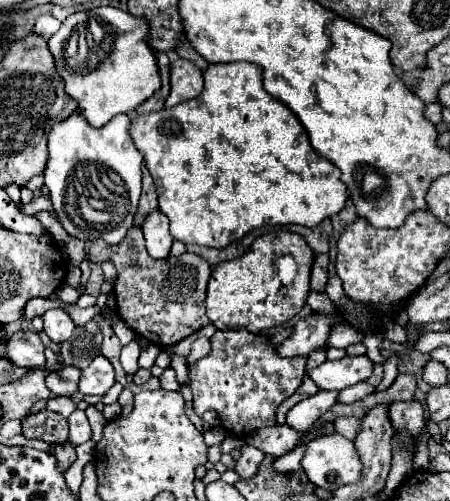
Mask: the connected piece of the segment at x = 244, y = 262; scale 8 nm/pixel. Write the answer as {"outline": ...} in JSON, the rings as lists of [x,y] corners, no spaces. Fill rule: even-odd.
{"outline":[[[278,231],[278,233],[266,233],[264,237],[258,237],[246,255],[220,263],[212,269],[212,277],[208,281],[208,297],[206,297],[206,315],[210,323],[216,329],[244,327],[252,333],[260,333],[262,329],[270,329],[290,321],[306,305],[306,295],[310,291],[308,281],[310,281],[312,261],[314,261],[312,249],[296,233]],[[282,255],[298,255],[296,305],[284,305],[284,297],[280,297],[278,291],[276,261]]]}

